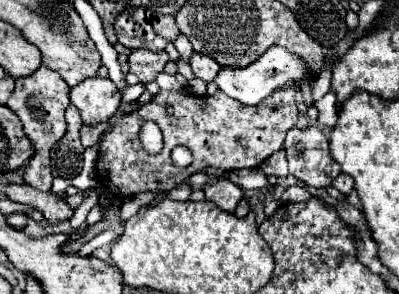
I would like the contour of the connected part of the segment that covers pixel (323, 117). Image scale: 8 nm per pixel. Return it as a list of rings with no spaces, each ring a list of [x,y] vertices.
[[[331,88],[319,102],[317,102],[317,108],[319,108],[319,122],[323,126],[331,126],[335,122],[335,110],[337,110],[337,94],[335,90]]]

